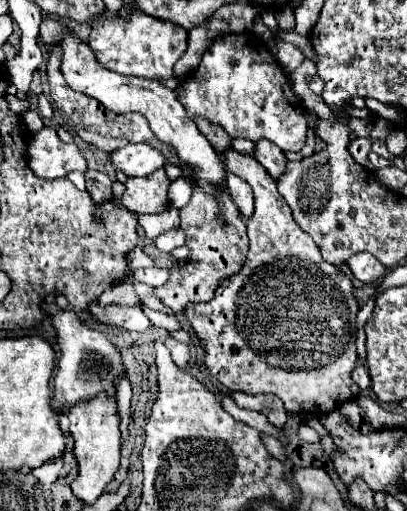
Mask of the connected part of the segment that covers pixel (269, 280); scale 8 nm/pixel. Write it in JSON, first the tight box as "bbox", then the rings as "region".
{"bbox":[185,149,361,413],"region":[[[231,149],[223,161],[227,171],[243,177],[253,187],[255,213],[247,219],[251,243],[247,253],[247,277],[239,271],[229,279],[223,279],[209,303],[187,305],[185,311],[207,351],[205,365],[209,367],[209,373],[231,391],[247,395],[273,393],[283,401],[289,413],[317,413],[317,409],[319,413],[329,413],[347,399],[355,399],[359,393],[359,387],[351,379],[351,371],[359,361],[355,321],[361,305],[355,297],[355,287],[339,267],[323,261],[315,241],[297,225],[289,205],[277,193],[275,179],[255,161],[255,157]]]}

